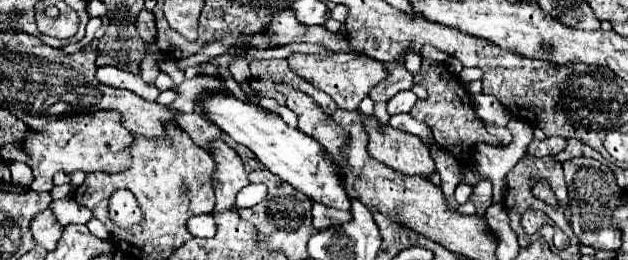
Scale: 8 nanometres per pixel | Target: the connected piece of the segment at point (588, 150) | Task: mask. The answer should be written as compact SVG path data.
M566 139L566 149L560 151L558 155L554 155L554 159L556 159L558 163L564 163L566 159L574 159L574 157L582 157L582 155L586 155L586 157L596 157L596 159L598 159L598 153L596 153L592 147L580 143L578 139Z

